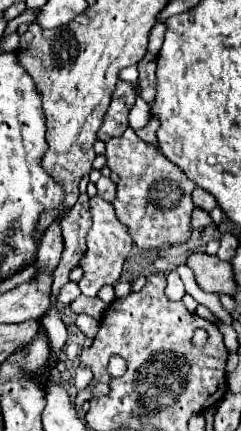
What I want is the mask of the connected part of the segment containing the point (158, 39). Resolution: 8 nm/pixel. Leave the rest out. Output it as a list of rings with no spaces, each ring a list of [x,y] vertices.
[[[162,22],[162,24],[154,24],[154,28],[152,28],[150,34],[148,34],[148,48],[146,48],[148,54],[154,54],[154,56],[158,54],[160,46],[162,46],[164,30],[166,30],[166,24],[164,24],[164,22]]]

